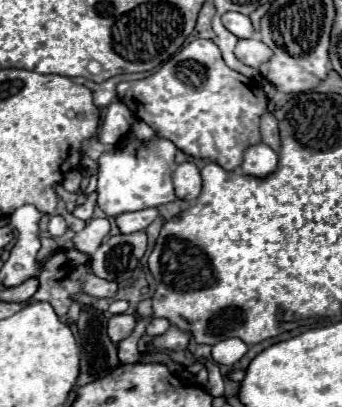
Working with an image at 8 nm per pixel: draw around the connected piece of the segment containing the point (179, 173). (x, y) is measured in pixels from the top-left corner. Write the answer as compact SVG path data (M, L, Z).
M181 163L177 165L173 173L173 185L175 185L175 195L183 201L193 201L201 193L201 177L199 169L193 163Z

